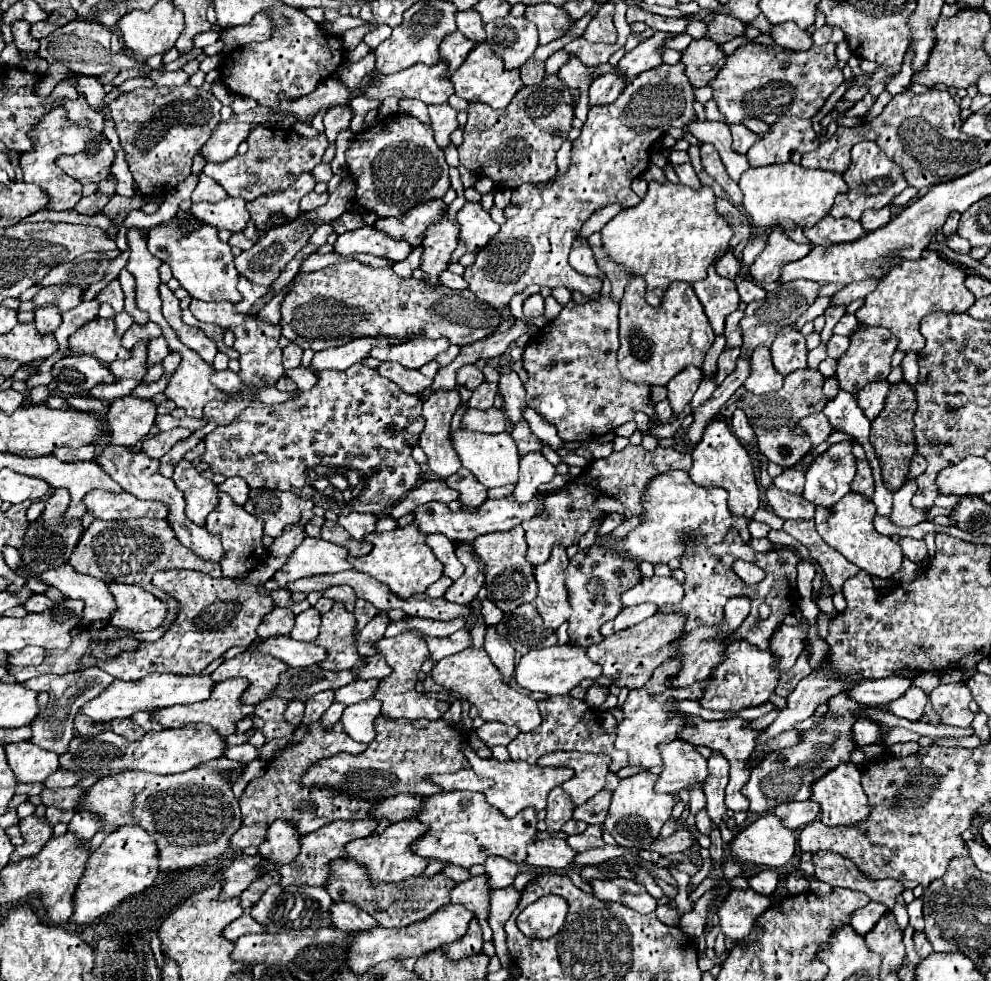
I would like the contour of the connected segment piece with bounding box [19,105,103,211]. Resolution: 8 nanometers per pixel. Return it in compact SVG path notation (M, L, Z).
M55 105L51 111L47 111L41 121L29 131L29 139L33 141L33 149L27 153L21 153L19 163L23 169L23 179L25 183L37 183L41 185L41 189L45 189L49 193L49 197L53 197L53 209L55 211L67 211L73 209L81 195L83 185L71 177L67 177L59 167L57 167L57 157L61 155L75 155L75 153L97 153L99 143L103 137L101 133L91 131L89 127L79 127L73 121L67 119L67 109L63 105Z

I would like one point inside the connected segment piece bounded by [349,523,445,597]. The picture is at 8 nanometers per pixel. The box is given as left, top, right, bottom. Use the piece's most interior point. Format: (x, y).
(400, 559)

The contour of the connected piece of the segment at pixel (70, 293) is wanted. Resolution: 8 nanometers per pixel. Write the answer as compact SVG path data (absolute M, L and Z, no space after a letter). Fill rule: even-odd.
M73 283L49 285L49 287L43 287L35 295L33 303L35 303L35 309L41 307L41 305L47 305L47 303L55 303L55 305L59 305L61 311L69 311L69 309L73 309L81 303L83 291L85 291L85 287L79 287L79 285L73 285Z

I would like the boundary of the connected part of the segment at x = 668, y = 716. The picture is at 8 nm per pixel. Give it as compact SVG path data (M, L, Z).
M669 657L653 671L651 679L643 687L629 691L629 697L623 703L625 719L617 725L617 741L615 741L617 749L623 749L629 753L629 765L643 765L647 769L651 769L655 765L663 765L661 755L659 755L659 745L677 739L679 731L687 723L687 715L681 713L675 705L671 705L669 699L699 701L703 697L703 693L707 689L707 685L705 685L707 681L699 681L699 683L685 685L685 687L671 685L671 679L679 673L679 669L681 669L679 657Z

